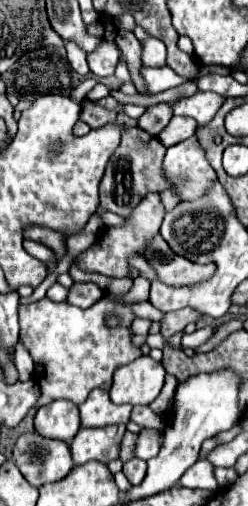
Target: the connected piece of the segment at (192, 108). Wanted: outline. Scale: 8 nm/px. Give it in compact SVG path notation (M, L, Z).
M198 91L194 97L190 99L181 99L171 103L174 115L190 116L196 121L210 121L216 111L220 109L224 97L216 95L216 93L204 93Z

